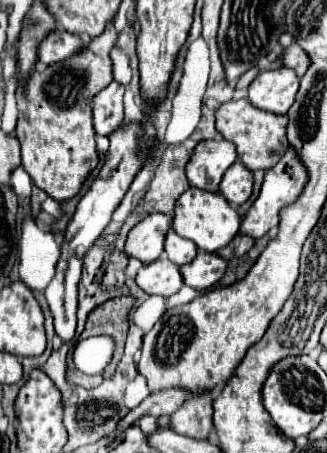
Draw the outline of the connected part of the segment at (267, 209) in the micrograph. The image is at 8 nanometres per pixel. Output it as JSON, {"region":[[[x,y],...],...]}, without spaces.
{"region":[[[290,147],[284,153],[284,157],[280,157],[280,161],[272,169],[266,171],[262,191],[260,191],[258,199],[252,203],[252,207],[248,209],[248,213],[244,215],[242,225],[240,225],[240,233],[250,235],[254,239],[264,237],[272,227],[276,227],[280,223],[280,209],[284,205],[292,205],[300,197],[306,181],[308,181],[308,171],[304,169],[304,165],[300,165],[300,157],[296,157],[296,151]]]}

